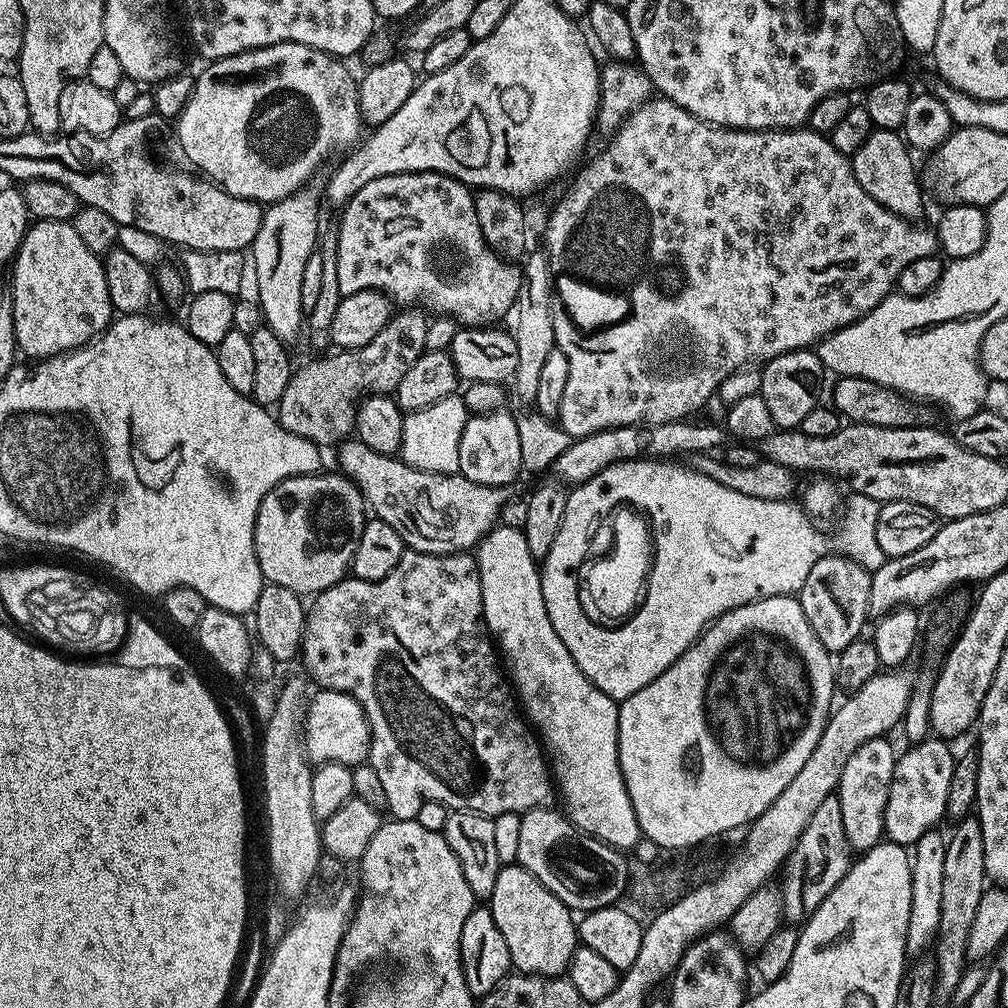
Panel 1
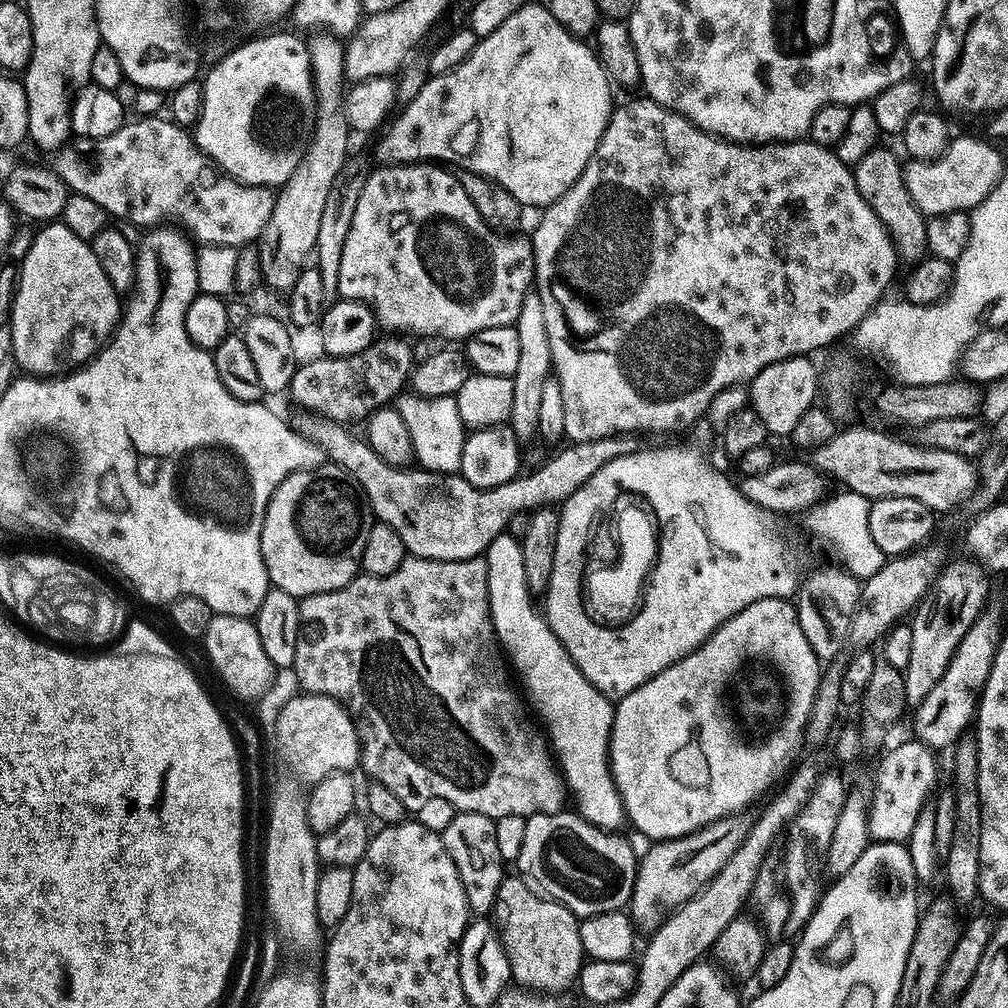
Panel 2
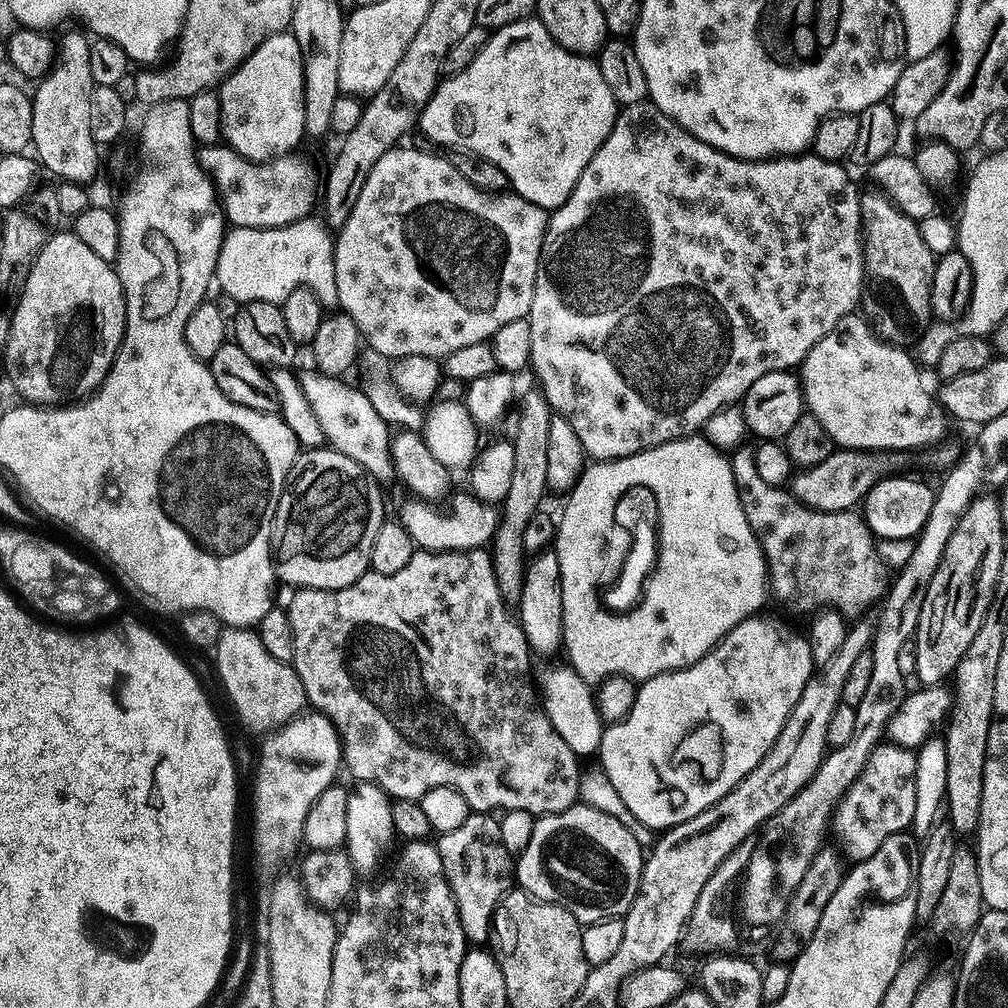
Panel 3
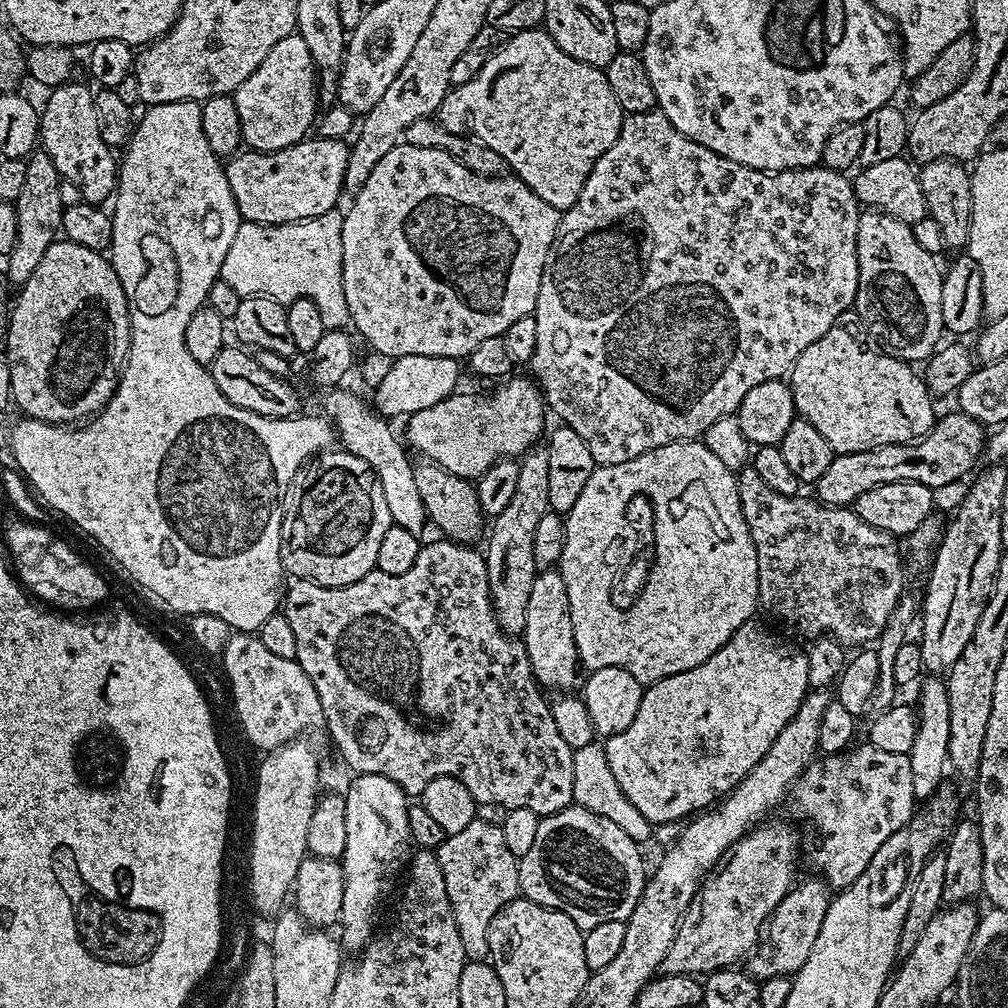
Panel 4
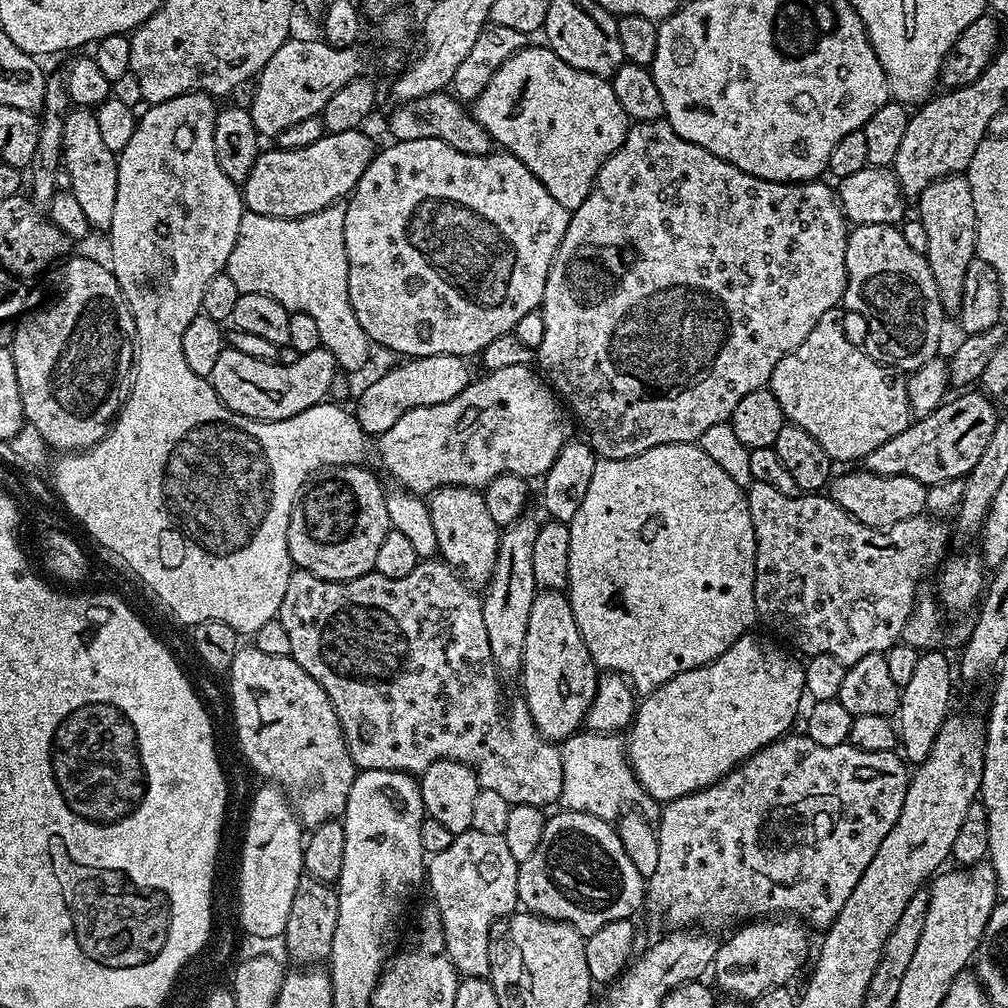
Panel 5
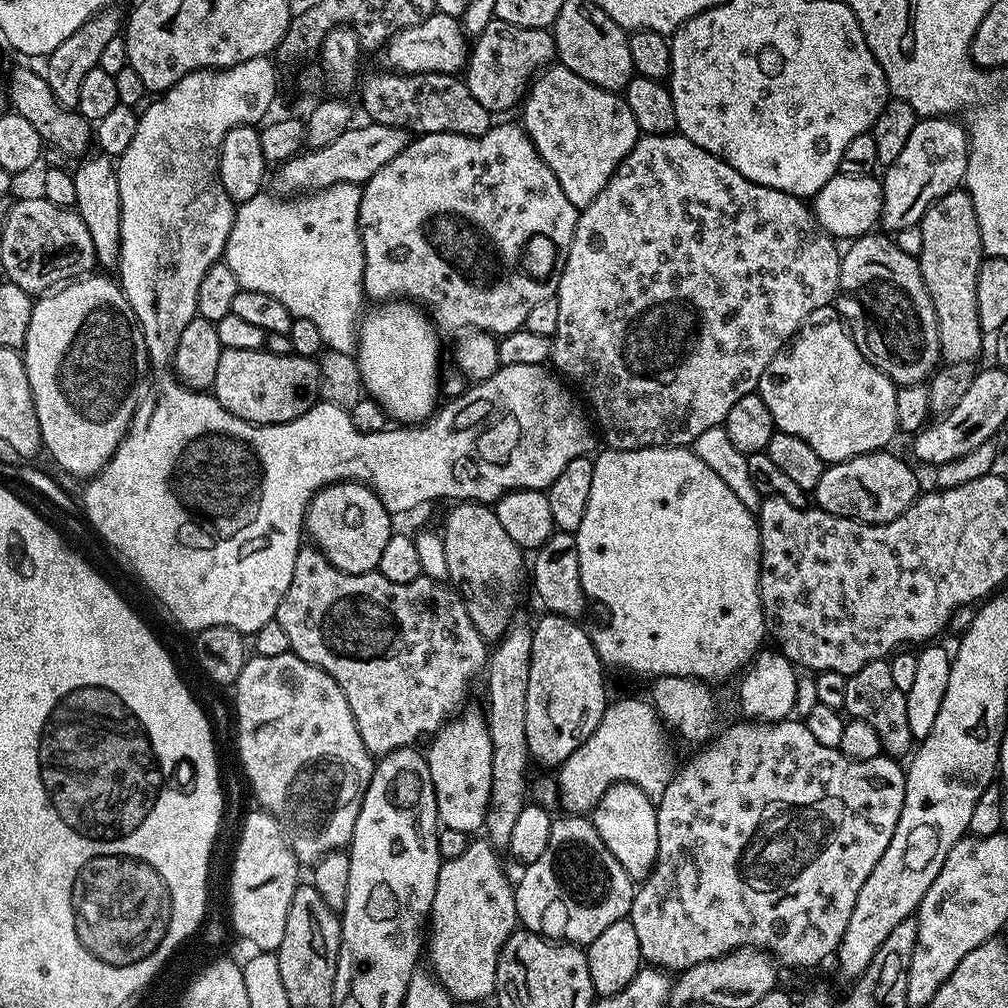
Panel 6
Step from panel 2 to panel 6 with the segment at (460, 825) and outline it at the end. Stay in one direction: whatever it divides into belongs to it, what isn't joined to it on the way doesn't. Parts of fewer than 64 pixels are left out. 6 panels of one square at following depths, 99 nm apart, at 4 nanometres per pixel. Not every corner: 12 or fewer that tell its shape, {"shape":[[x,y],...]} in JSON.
{"shape":[[497,845],[441,863],[426,936],[453,1001],[495,993],[518,928]]}

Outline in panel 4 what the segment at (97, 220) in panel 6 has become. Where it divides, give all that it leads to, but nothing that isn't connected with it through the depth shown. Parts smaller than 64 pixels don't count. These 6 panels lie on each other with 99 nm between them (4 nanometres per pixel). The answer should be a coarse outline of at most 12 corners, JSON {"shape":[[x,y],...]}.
{"shape":[[60,84],[40,112],[42,150],[81,201],[113,199],[118,160],[93,89]]}

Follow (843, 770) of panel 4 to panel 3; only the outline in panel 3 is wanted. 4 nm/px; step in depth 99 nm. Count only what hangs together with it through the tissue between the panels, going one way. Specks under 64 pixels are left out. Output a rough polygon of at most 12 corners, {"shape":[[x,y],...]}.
{"shape":[[882,742],[836,807],[847,855],[914,818],[917,753]]}

